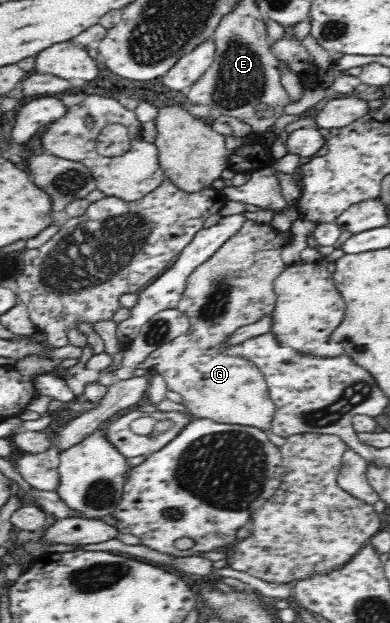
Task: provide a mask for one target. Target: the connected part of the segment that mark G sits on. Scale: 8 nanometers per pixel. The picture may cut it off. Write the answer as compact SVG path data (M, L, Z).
M245 219L242 227L220 248L216 250L216 253L208 258L208 261L201 263L188 277L186 281L186 290L184 291L182 300L178 303L178 311L184 313L188 320L190 321L190 330L180 337L173 339L170 343L162 345L162 347L153 351L153 353L139 366L139 369L147 370L149 373L160 373L165 377L166 383L168 384L168 389L170 391L176 391L182 396L182 404L185 405L186 409L190 411L190 414L195 418L200 419L210 419L212 421L217 421L218 423L226 423L231 425L246 425L248 427L256 427L262 429L263 431L270 434L271 431L271 421L274 417L275 405L271 400L269 394L269 387L267 386L265 377L262 371L258 368L258 365L250 362L250 359L239 355L238 353L229 353L230 347L232 345L228 344L228 339L232 336L238 329L244 328L245 326L251 325L262 319L265 315L270 315L274 312L275 304L277 301L277 294L275 293L274 281L286 271L287 264L282 260L282 249L290 242L290 238L285 232L280 232L274 228L271 224L258 222L256 220Z

